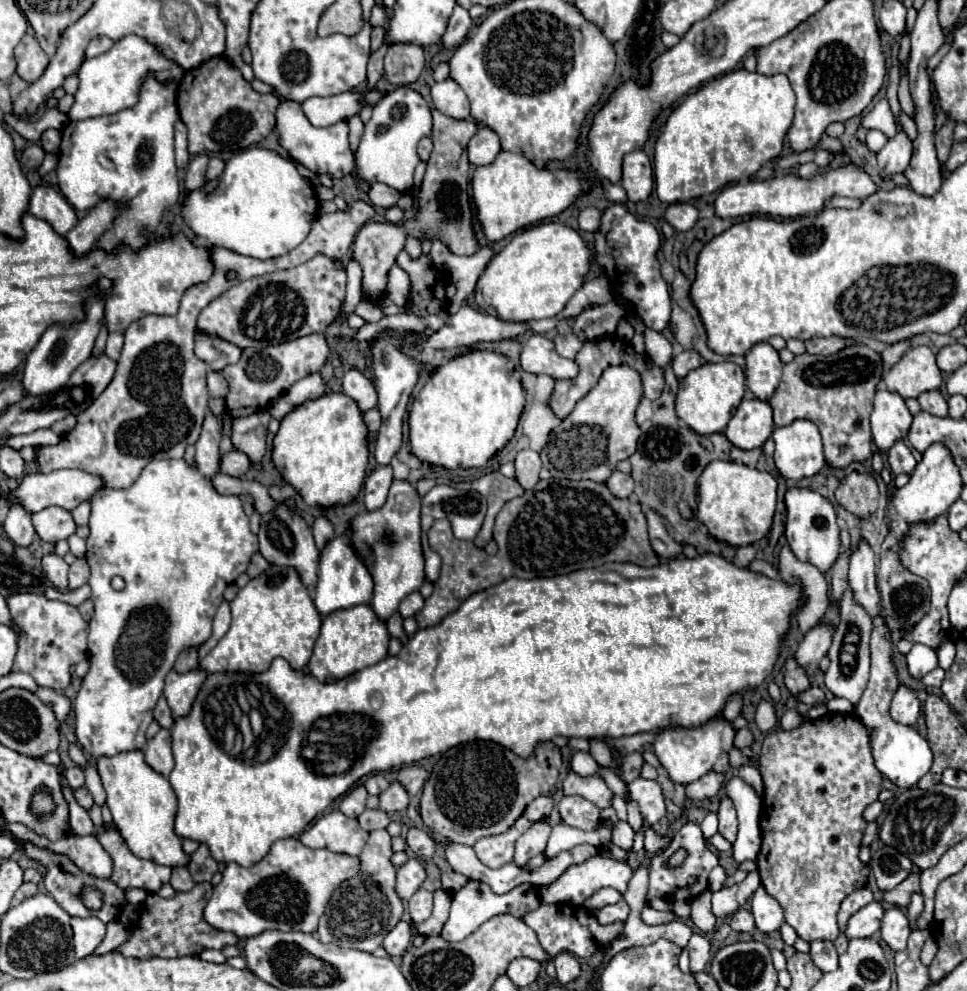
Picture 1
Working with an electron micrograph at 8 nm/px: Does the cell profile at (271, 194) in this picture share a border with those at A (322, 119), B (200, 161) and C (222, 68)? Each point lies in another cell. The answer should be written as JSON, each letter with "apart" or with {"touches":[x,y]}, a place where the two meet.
{"A":"apart","B":{"touches":[196,189]},"C":{"touches":[246,148]}}

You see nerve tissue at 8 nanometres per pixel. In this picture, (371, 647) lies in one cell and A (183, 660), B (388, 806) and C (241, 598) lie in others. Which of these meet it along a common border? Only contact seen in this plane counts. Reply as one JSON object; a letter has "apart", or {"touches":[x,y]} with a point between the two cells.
{"A":"apart","B":"apart","C":{"touches":[315,642]}}

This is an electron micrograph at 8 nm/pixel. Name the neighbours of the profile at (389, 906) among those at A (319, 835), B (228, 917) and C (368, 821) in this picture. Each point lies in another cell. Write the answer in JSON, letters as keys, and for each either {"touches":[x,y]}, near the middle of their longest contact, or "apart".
{"A":{"touches":[365,844]},"B":{"touches":[333,890]},"C":{"touches":[376,829]}}

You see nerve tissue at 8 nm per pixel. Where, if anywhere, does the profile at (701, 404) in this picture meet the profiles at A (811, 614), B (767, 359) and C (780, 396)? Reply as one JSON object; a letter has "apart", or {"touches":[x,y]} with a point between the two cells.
{"A":"apart","B":{"touches":[744,379]},"C":"apart"}

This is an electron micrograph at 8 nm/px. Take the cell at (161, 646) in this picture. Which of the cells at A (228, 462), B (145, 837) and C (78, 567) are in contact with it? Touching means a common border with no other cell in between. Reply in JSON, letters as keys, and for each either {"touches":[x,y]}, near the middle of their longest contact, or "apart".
{"A":{"touches":[219,462]},"B":{"touches":[118,753]},"C":{"touches":[89,568]}}

